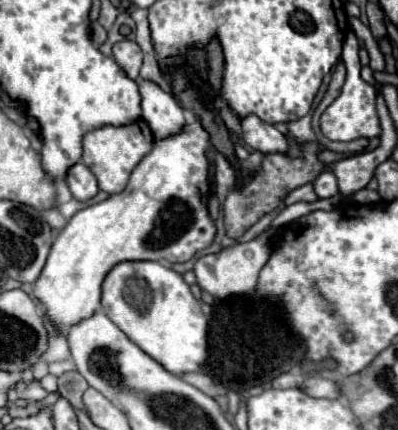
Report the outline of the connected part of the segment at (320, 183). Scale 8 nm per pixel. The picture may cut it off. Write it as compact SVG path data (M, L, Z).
M322 172L316 182L314 182L314 190L318 194L318 198L332 198L338 194L338 182L336 176L332 172Z

